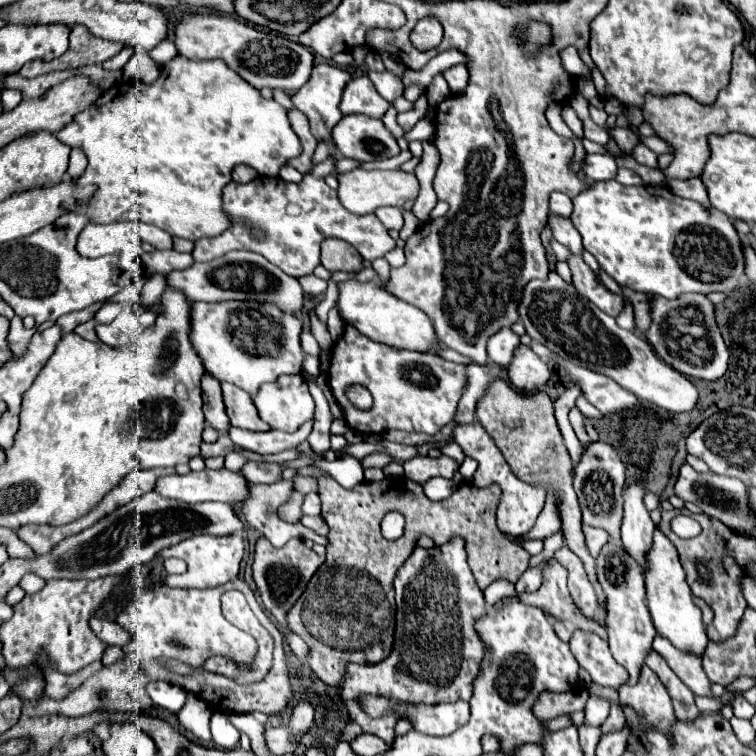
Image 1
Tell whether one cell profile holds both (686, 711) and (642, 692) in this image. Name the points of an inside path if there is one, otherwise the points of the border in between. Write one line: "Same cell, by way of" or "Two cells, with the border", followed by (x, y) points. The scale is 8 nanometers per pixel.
Two cells, with the border (645, 665), (656, 672), (662, 684), (668, 689), (677, 721)

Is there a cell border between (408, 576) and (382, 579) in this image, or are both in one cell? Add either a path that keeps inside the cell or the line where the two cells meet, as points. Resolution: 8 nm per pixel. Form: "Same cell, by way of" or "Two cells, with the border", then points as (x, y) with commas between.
Two cells, with the border (395, 596), (393, 581), (396, 577), (396, 572), (412, 555), (417, 545)

